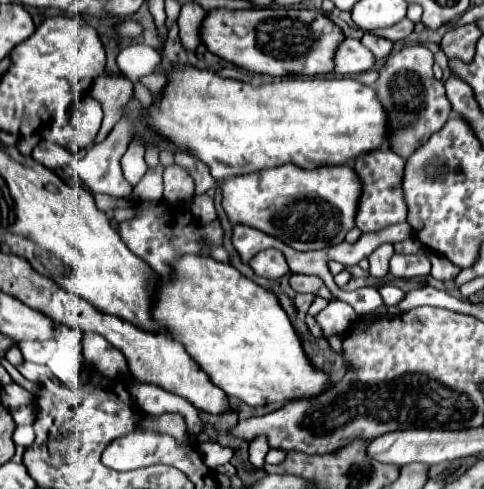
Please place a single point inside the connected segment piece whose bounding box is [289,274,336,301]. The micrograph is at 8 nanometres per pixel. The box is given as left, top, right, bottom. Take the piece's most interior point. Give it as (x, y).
(299, 283)

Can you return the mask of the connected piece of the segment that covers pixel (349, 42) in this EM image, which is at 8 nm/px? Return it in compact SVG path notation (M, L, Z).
M345 38L337 50L335 72L337 74L361 74L375 66L373 52L365 48L359 40Z

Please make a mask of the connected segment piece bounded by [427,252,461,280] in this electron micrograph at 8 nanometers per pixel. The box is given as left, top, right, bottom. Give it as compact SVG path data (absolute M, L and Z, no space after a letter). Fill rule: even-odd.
M427 252L427 254L429 254L431 264L433 264L433 268L431 268L431 276L433 276L435 280L453 280L453 278L461 272L461 268L453 266L453 262L441 258L439 254L433 254L433 252Z

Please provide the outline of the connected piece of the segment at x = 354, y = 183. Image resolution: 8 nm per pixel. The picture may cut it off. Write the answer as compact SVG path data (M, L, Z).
M279 166L277 170L263 170L257 174L243 174L223 180L223 208L233 224L247 224L263 230L295 250L321 250L325 246L337 246L345 234L355 228L355 214L361 198L361 180L351 166L325 166L325 170L301 170L299 166Z

